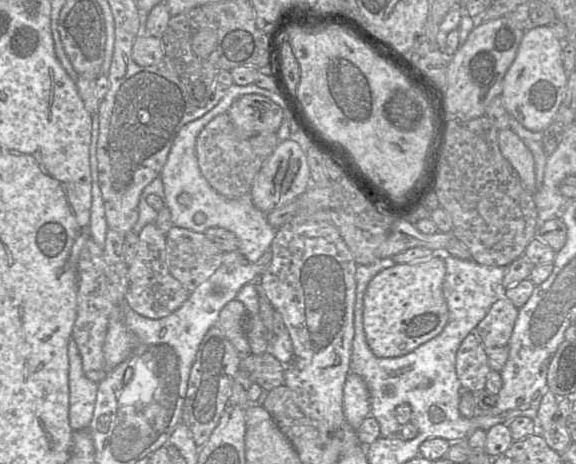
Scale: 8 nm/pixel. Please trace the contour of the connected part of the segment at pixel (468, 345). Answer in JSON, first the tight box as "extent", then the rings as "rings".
{"extent":[456,332,490,390],"rings":[[[471,332],[462,341],[456,355],[456,372],[462,390],[484,390],[490,370],[485,347],[478,335]]]}

